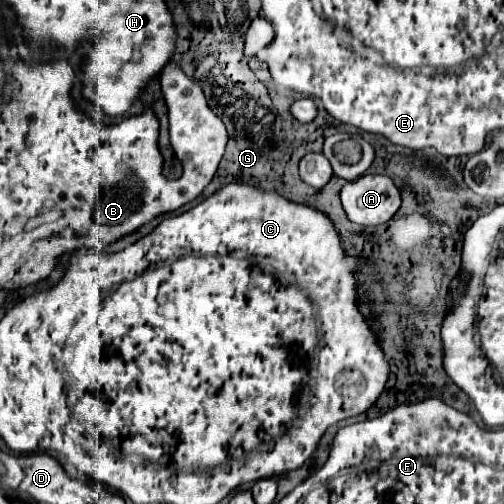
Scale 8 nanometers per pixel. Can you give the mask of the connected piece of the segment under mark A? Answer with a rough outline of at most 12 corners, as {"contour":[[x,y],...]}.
{"contour":[[362,175],[340,197],[348,219],[386,223],[400,191],[386,175]]}

